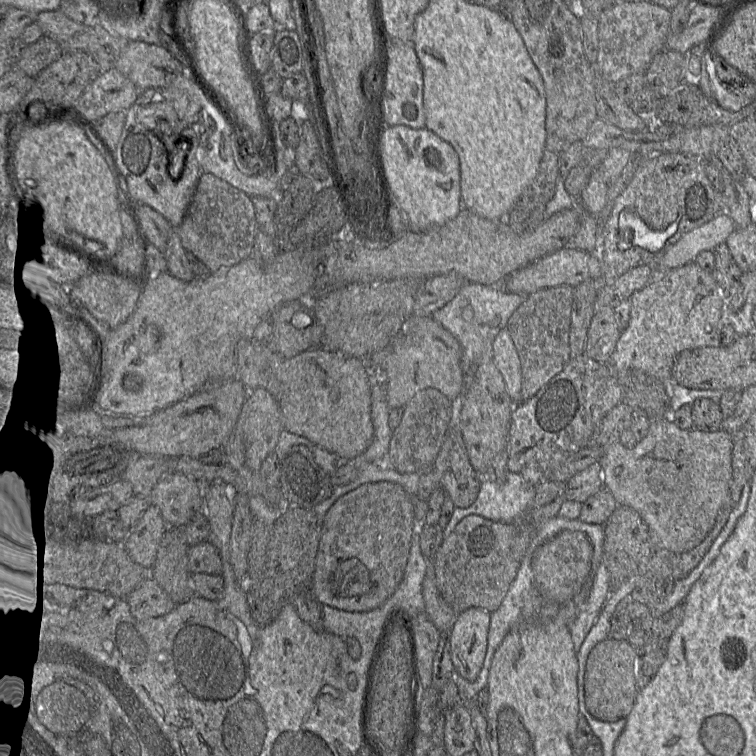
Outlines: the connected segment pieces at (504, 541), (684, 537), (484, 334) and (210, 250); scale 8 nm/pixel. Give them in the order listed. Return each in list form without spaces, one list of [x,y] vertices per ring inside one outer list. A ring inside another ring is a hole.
[[[543,480],[536,488],[535,495],[527,511],[510,523],[496,522],[479,515],[468,515],[443,540],[433,560],[438,590],[456,614],[471,607],[480,607],[492,613],[497,610],[515,580],[521,561],[538,528],[547,520],[558,515],[566,501],[566,482]]]
[[[670,416],[651,419],[647,436],[633,449],[624,447],[618,440],[605,446],[604,454],[599,461],[603,486],[611,491],[618,506],[628,506],[638,512],[648,526],[653,549],[666,549],[675,553],[687,552],[705,539],[730,499],[733,435],[724,430],[683,430],[672,422]]]
[[[466,283],[449,303],[433,313],[432,318],[450,331],[460,342],[462,349],[460,365],[464,375],[475,377],[482,364],[493,361],[495,337],[507,326],[513,313],[528,296],[507,292],[501,286]]]
[[[201,172],[195,194],[177,231],[183,248],[201,260],[210,272],[235,265],[250,256],[257,233],[251,197],[215,175]]]

